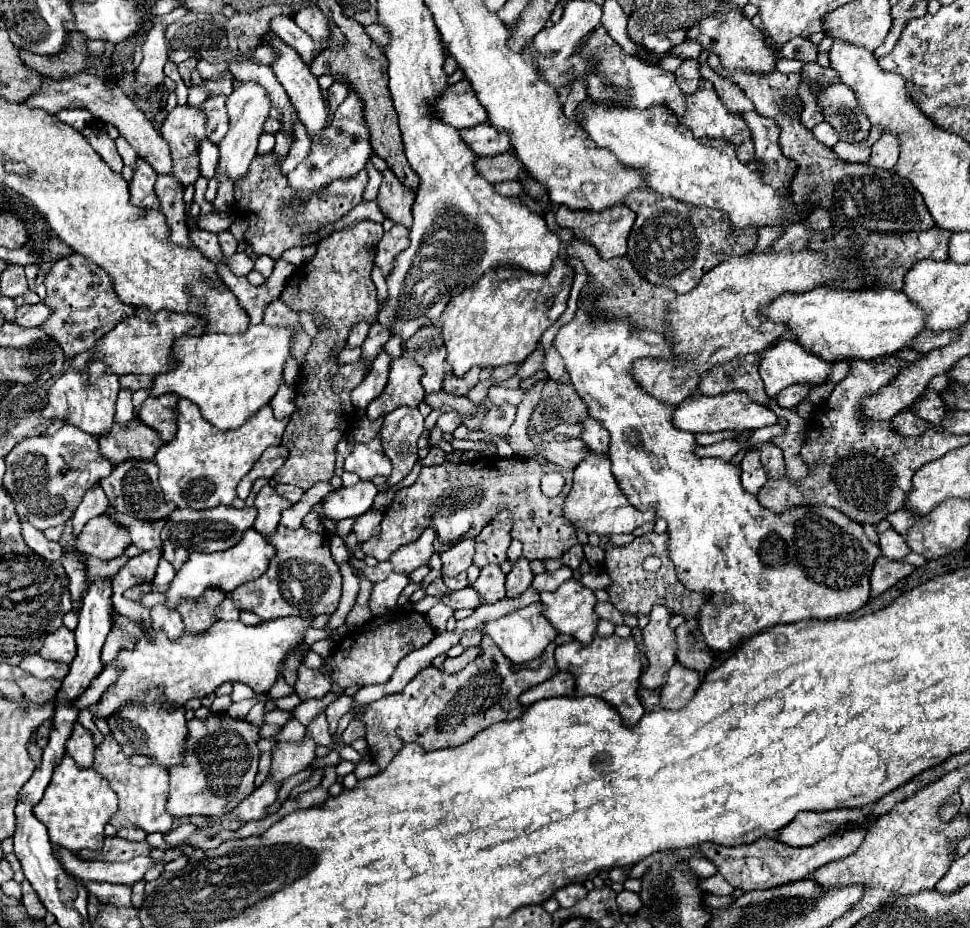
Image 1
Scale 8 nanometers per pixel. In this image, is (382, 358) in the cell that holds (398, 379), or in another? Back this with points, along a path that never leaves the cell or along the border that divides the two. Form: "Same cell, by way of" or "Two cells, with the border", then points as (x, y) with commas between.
Two cells, with the border (365, 414), (367, 407), (375, 399), (377, 399), (377, 397), (379, 397), (381, 393), (383, 393), (384, 388), (387, 386), (390, 364), (392, 360)

